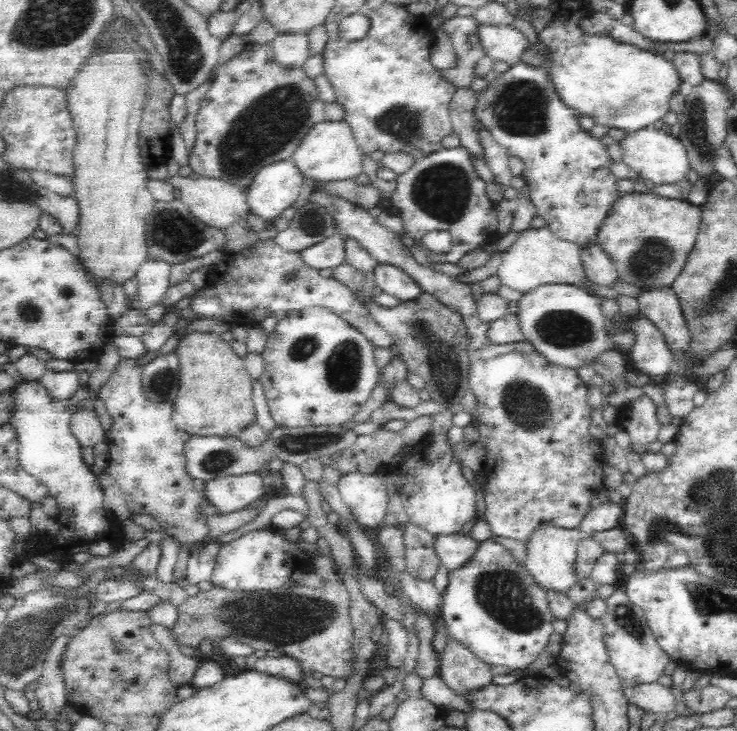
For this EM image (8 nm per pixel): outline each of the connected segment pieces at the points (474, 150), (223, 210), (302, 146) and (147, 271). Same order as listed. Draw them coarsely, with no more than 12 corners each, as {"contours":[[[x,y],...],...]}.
{"contours":[[[458,86],[449,106],[461,145],[485,161],[474,116],[477,95]],[[196,176],[165,179],[200,222],[224,230],[249,213],[245,189]],[[345,120],[315,124],[291,154],[306,180],[351,181],[362,156]],[[146,258],[136,275],[144,311],[168,290],[169,262]]]}

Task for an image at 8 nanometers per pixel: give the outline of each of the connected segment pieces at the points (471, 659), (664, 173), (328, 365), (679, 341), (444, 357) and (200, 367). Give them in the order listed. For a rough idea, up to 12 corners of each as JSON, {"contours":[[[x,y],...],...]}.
{"contours":[[[450,641],[439,677],[467,700],[493,678],[491,667]],[[654,125],[620,141],[623,162],[656,186],[686,180],[679,137]],[[321,306],[278,321],[259,377],[276,427],[351,426],[375,346]],[[671,286],[642,289],[640,314],[670,350],[690,356],[692,335]],[[428,293],[392,308],[354,296],[432,401],[470,392],[461,314]],[[180,328],[173,424],[238,437],[256,421],[244,356]]]}

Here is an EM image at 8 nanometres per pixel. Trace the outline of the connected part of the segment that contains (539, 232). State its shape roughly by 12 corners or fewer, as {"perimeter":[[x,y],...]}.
{"perimeter":[[522,231],[497,275],[522,294],[587,278],[576,243]]}

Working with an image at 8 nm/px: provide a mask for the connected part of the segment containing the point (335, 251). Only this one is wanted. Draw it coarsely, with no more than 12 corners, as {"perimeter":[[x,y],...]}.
{"perimeter":[[338,231],[300,250],[312,268],[345,262],[345,239]]}

